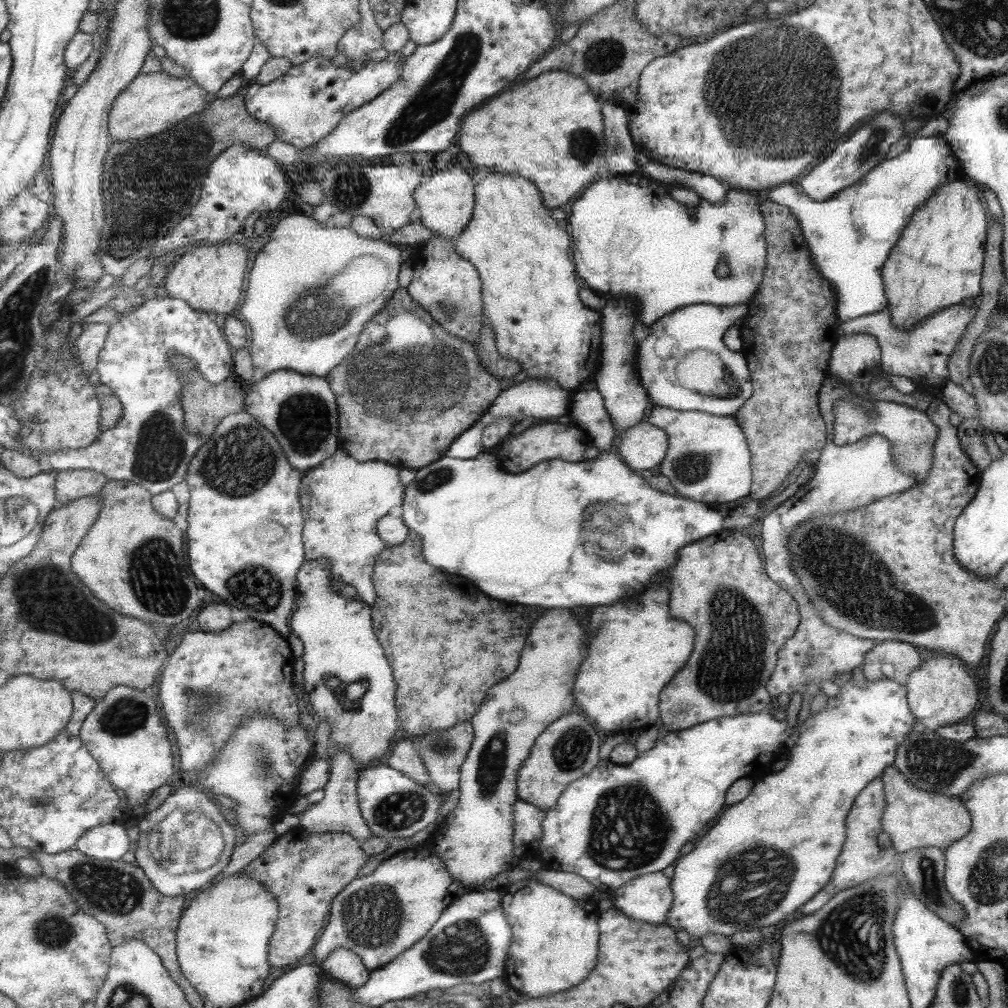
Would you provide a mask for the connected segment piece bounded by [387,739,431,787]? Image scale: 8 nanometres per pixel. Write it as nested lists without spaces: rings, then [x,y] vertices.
[[[407,739],[399,740],[387,758],[387,765],[391,769],[397,769],[403,775],[411,777],[411,780],[416,783],[426,787],[431,786],[431,784],[426,784],[428,776],[426,768],[422,764],[422,758],[418,756],[413,740],[411,742]]]

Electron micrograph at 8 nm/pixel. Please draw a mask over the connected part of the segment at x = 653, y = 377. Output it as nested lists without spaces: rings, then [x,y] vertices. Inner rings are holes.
[[[699,304],[679,308],[650,326],[648,338],[636,345],[636,369],[653,405],[676,411],[706,412],[713,416],[735,414],[753,395],[750,371],[742,351],[732,351],[722,340],[735,321],[747,315],[746,304],[731,306]]]

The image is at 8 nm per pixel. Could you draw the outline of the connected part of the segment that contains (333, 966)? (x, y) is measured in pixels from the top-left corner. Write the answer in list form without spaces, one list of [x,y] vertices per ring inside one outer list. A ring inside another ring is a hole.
[[[338,948],[320,964],[323,973],[355,989],[367,982],[369,971],[362,963],[360,956],[346,948]]]

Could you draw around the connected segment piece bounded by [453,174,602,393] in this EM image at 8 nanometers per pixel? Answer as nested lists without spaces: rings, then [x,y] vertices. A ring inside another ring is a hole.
[[[487,174],[474,190],[473,212],[469,222],[464,226],[461,234],[458,234],[454,240],[455,252],[463,256],[463,260],[469,261],[478,269],[479,278],[482,280],[482,292],[484,293],[484,312],[488,322],[494,331],[494,344],[501,358],[516,360],[520,364],[520,370],[525,372],[529,378],[550,378],[554,380],[559,387],[565,391],[575,393],[581,387],[581,384],[592,380],[592,374],[599,369],[601,365],[602,352],[602,320],[601,313],[593,309],[588,309],[586,305],[577,296],[579,286],[577,286],[577,276],[573,270],[574,262],[569,258],[569,236],[557,228],[557,222],[549,216],[549,210],[543,208],[539,192],[535,186],[521,176],[495,176]]]

